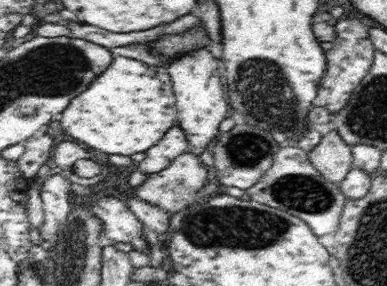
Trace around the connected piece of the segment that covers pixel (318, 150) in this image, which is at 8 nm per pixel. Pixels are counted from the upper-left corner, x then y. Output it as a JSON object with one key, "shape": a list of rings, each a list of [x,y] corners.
{"shape":[[[330,132],[320,138],[320,144],[310,152],[312,166],[330,182],[342,184],[346,174],[354,168],[352,148],[342,140],[338,132]]]}

